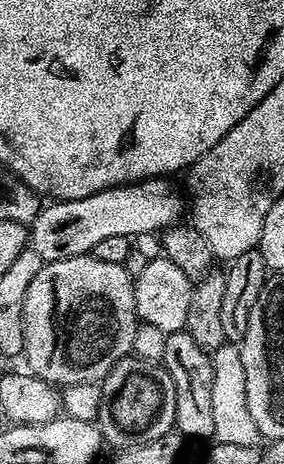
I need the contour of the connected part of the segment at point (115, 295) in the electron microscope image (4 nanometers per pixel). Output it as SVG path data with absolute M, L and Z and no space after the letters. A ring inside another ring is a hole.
M91 253L75 255L73 258L60 259L57 262L45 262L34 280L30 283L30 288L26 288L26 300L24 301L24 352L23 357L28 358L27 369L35 377L46 380L56 388L73 386L74 384L90 384L91 382L100 384L112 369L117 366L122 359L132 354L132 345L136 335L138 319L136 317L136 305L134 304L134 279L128 275L126 268L118 264L106 264L106 260L98 260L92 257Z

